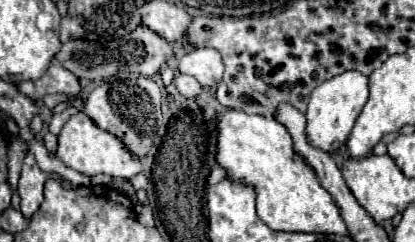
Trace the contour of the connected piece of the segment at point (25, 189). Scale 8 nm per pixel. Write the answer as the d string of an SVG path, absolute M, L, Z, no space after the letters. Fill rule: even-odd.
M32 152L26 154L24 158L24 166L22 166L22 176L18 182L18 194L22 198L22 214L26 218L32 218L36 214L36 210L40 208L44 196L42 196L42 186L46 182L46 174L38 168L36 158Z

